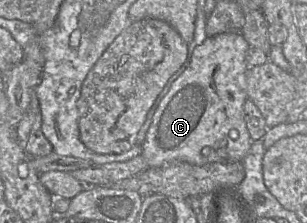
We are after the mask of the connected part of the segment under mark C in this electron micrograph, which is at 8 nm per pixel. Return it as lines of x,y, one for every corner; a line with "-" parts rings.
222,33
207,37
201,45
196,46
189,66
173,82
155,111
142,144
142,156
147,162
147,168
162,167
173,162
202,166
213,162
243,161
253,142
244,116
244,104
248,98
246,55
249,48
242,33

